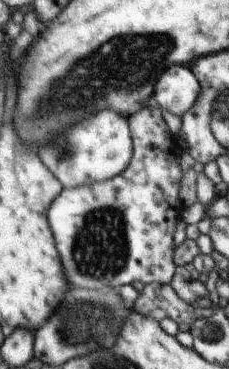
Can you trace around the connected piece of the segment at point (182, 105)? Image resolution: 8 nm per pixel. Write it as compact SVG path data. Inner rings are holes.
M176 65L170 67L157 80L152 100L162 110L170 111L176 116L182 116L194 103L200 93L198 79L194 77L189 67Z

